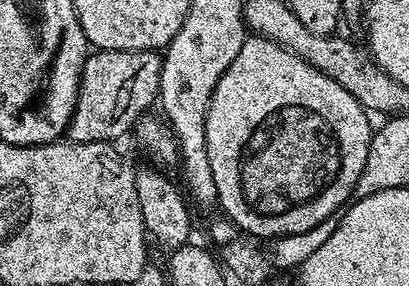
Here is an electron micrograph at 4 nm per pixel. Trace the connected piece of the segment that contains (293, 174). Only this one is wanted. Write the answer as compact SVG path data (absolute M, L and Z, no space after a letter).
M252 34L241 45L241 53L233 57L233 65L229 65L221 81L217 81L217 89L213 89L205 117L205 141L209 149L209 169L213 169L213 181L217 183L218 206L223 207L224 211L222 214L240 232L248 231L251 235L260 235L263 241L276 239L280 235L303 234L306 230L320 224L321 221L325 221L330 214L338 212L352 198L354 187L365 167L373 134L373 124L371 125L367 118L369 118L368 112L348 91L341 89L337 81L325 77L325 73L321 73L301 57L289 53L281 45L269 41L263 35Z

